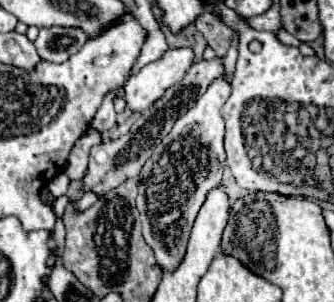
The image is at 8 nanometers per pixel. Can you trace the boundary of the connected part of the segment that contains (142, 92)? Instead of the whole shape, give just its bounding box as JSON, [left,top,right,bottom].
[123,49,191,113]

